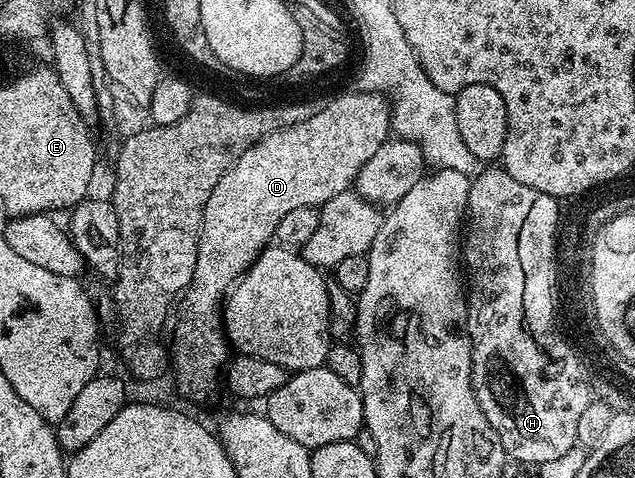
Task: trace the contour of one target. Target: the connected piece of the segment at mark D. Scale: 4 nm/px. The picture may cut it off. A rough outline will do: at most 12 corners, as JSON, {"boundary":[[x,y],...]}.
{"boundary":[[343,94],[253,144],[203,209],[173,374],[229,362],[223,303],[292,208],[352,189],[392,133]]}

